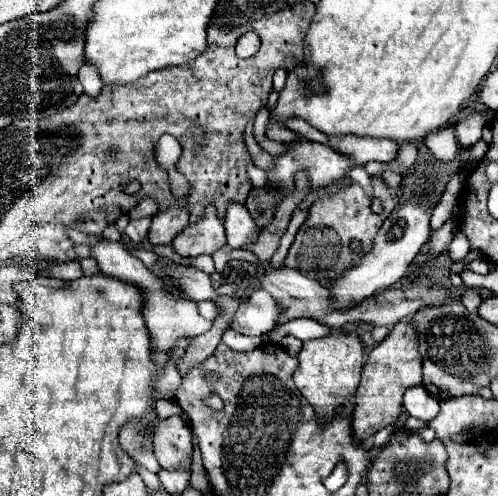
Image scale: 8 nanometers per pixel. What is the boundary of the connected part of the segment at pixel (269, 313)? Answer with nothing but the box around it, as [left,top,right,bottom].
[231,290,279,336]

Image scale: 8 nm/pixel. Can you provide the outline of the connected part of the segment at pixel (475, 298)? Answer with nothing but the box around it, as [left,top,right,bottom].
[461,288,481,314]

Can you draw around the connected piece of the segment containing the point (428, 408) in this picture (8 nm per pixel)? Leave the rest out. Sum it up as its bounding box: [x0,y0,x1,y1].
[403,386,439,422]

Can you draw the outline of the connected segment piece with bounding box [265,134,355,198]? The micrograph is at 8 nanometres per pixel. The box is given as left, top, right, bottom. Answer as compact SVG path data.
M297 134L297 142L291 142L291 144L285 144L285 146L287 146L287 150L273 158L275 166L271 170L265 170L265 174L267 174L267 186L265 188L269 188L273 192L273 196L279 196L279 198L291 196L297 190L297 186L295 186L297 172L305 172L307 174L309 186L307 186L305 194L313 194L313 192L319 192L319 190L331 186L331 184L341 182L355 168L353 160L349 160L345 154L337 152L329 144L311 142L305 136L301 136L301 134Z

